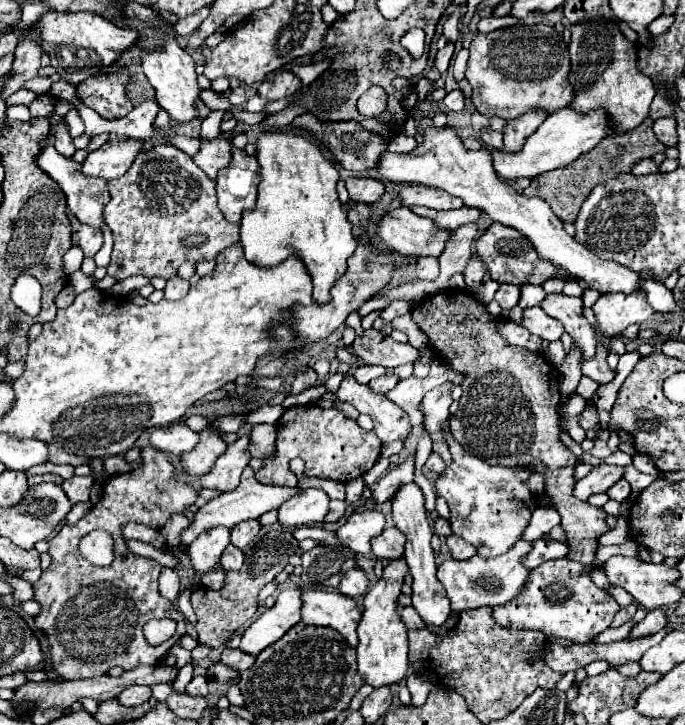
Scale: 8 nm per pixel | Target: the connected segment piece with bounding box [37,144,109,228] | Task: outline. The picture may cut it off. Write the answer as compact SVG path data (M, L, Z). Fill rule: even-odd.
M49 144L41 150L39 158L37 158L37 164L41 170L45 170L59 186L61 190L65 192L67 196L67 208L77 216L77 220L81 224L89 224L89 226L95 226L95 228L101 228L103 224L103 208L107 206L109 202L109 190L107 190L107 180L103 178L93 178L93 176L85 176L81 172L81 164L77 164L75 160L71 158L63 158L59 156L59 152Z

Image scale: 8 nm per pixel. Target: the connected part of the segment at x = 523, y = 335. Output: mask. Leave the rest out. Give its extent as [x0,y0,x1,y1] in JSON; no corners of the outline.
[499,320,543,352]

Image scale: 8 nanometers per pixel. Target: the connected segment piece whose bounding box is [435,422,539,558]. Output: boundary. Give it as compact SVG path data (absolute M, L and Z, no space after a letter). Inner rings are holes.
M449 422L443 424L443 436L449 444L449 452L451 452L453 462L443 474L437 476L435 490L437 490L439 496L443 496L447 500L447 504L451 508L449 524L451 524L453 534L457 534L457 536L465 538L467 542L471 542L477 548L477 554L483 556L483 558L493 558L493 556L499 556L499 554L507 552L523 536L523 530L527 528L533 510L539 506L537 494L533 494L527 486L527 478L531 476L531 468L529 466L511 466L511 468L491 466L491 464L483 462L481 458L475 458L473 454L465 452L463 446L453 438Z

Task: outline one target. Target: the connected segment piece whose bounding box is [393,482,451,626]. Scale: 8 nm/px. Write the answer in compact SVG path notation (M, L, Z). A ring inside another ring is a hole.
M411 482L407 486L401 486L399 492L395 494L395 498L393 498L393 520L395 520L395 526L407 536L405 560L407 560L409 572L413 576L413 586L411 586L413 588L413 606L425 622L429 622L433 626L441 626L449 618L451 606L449 606L449 598L445 594L443 584L435 576L437 564L435 564L433 548L429 546L433 530L431 530L431 524L427 520L427 510L423 506L421 488L415 482Z

